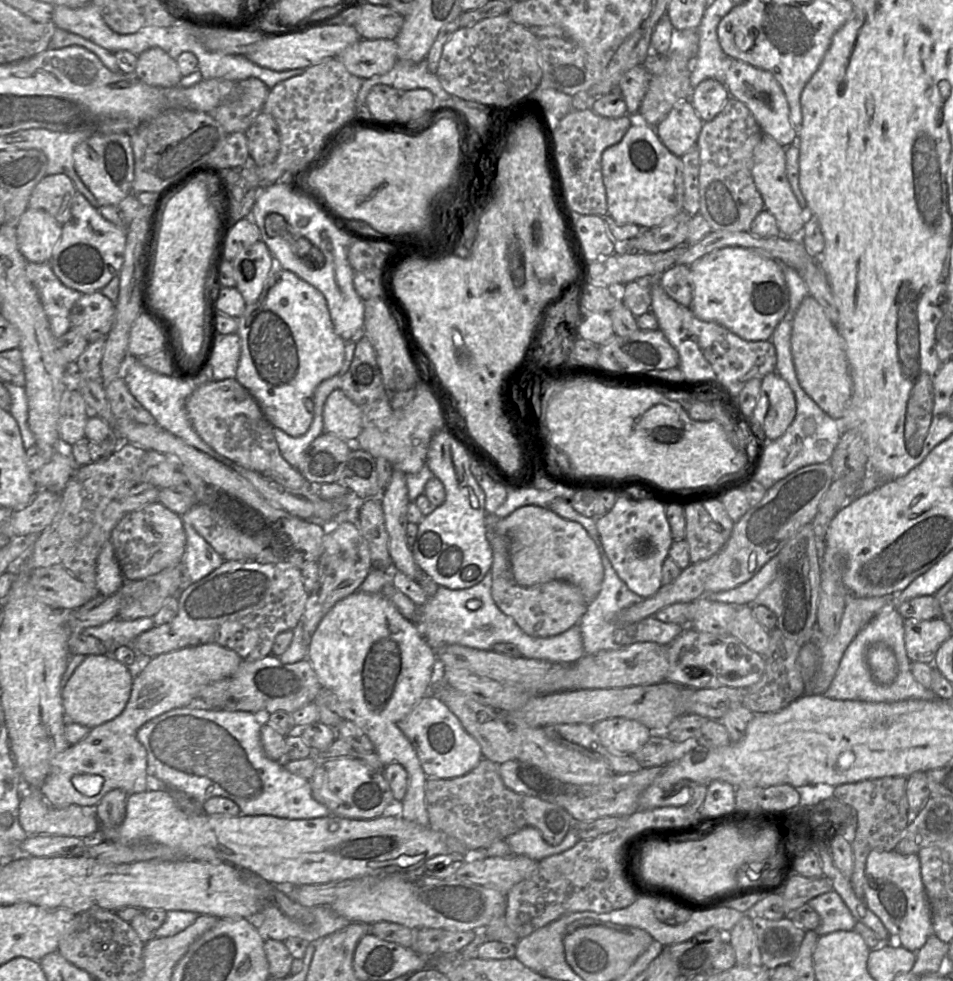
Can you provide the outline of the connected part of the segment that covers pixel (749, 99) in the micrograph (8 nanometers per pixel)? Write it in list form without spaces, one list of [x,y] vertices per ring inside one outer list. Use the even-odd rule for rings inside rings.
[[[725,57],[726,88],[731,97],[744,103],[753,114],[764,135],[772,137],[784,148],[797,145],[797,127],[790,120],[790,109],[785,93],[774,76],[763,70]]]

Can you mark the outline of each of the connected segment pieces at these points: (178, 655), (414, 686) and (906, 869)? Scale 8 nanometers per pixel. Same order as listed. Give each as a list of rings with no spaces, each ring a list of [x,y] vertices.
[[[219,644],[188,646],[152,657],[145,668],[134,676],[131,694],[122,713],[91,729],[83,740],[57,755],[38,792],[51,806],[58,809],[71,805],[94,809],[114,789],[121,789],[128,795],[147,791],[148,756],[137,738],[138,730],[165,712],[187,707],[202,686],[229,679],[242,660],[235,651]]]
[[[358,590],[338,601],[320,621],[309,643],[307,659],[312,664],[321,686],[336,695],[338,713],[342,719],[356,724],[370,738],[375,752],[385,766],[399,763],[407,771],[408,786],[402,800],[402,818],[423,827],[430,827],[425,802],[428,777],[412,743],[399,727],[399,722],[430,693],[433,681],[438,676],[437,653],[427,643],[417,625],[405,618],[382,593]]]
[[[872,850],[866,861],[864,902],[882,921],[890,935],[897,935],[902,946],[910,951],[919,951],[933,934],[931,910],[918,854]]]

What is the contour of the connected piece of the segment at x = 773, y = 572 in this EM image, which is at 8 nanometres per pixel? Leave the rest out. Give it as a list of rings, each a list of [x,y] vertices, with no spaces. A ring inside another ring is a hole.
[[[778,557],[771,558],[758,573],[747,582],[727,591],[705,594],[710,600],[742,606],[752,604],[756,596],[766,588],[777,575]]]

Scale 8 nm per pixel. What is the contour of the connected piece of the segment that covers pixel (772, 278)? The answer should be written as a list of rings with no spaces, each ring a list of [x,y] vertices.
[[[741,247],[715,250],[690,267],[693,299],[690,309],[707,322],[715,322],[748,341],[770,340],[789,307],[782,265]]]

